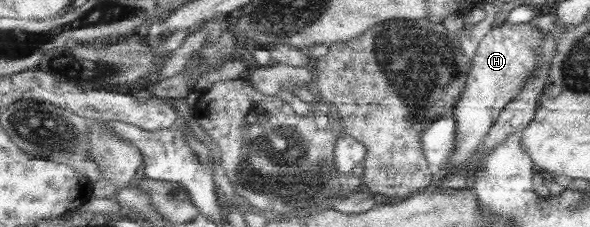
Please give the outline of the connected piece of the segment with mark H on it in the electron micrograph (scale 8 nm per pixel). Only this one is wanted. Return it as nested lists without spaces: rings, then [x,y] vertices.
[[[502,23],[493,28],[483,38],[476,54],[472,57],[471,72],[467,78],[467,86],[460,103],[452,113],[457,122],[456,150],[452,155],[452,172],[459,163],[468,163],[480,143],[488,135],[496,123],[502,109],[508,106],[537,75],[540,59],[536,51],[544,42],[547,34],[530,23],[519,25]]]

